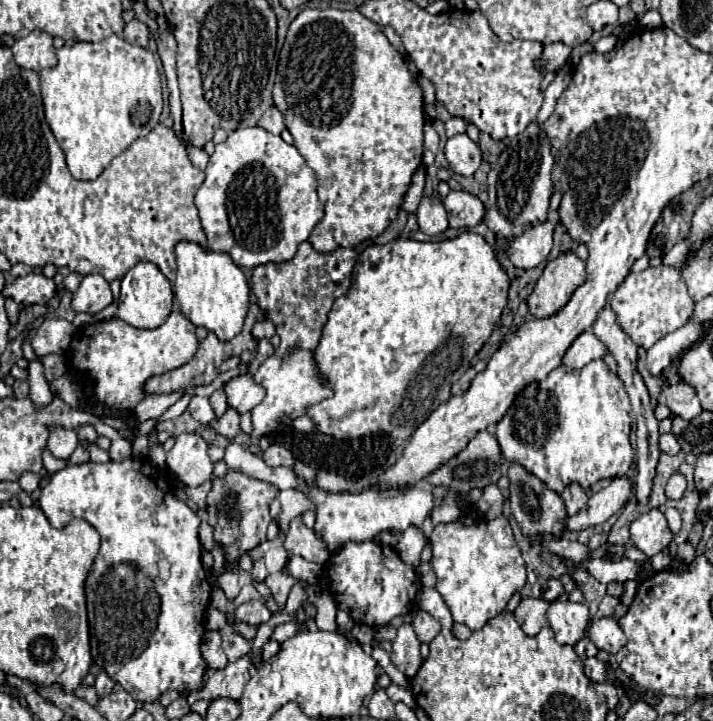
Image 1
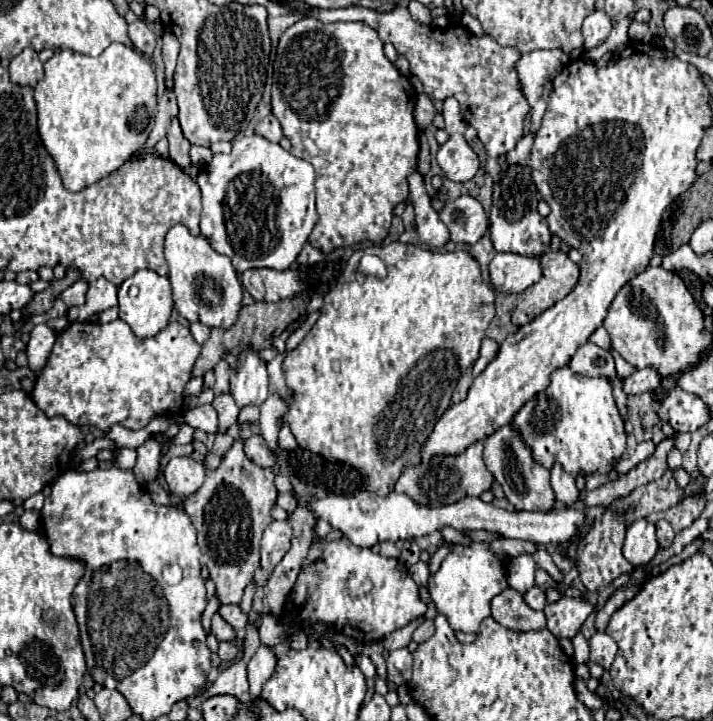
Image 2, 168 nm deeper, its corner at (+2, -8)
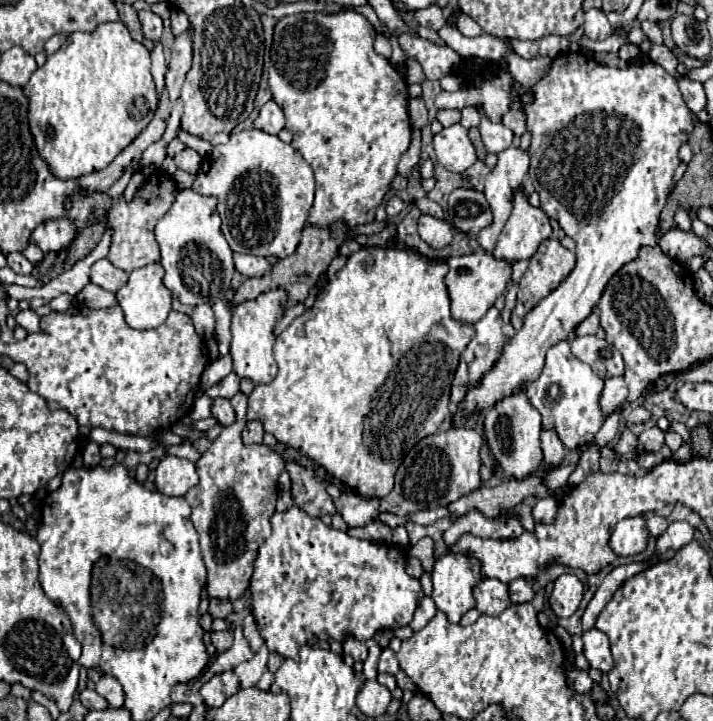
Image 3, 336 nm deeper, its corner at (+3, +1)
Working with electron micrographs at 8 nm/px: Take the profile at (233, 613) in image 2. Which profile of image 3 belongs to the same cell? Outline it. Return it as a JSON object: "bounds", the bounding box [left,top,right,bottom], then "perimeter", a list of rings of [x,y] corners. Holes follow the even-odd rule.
{"bounds":[208,598,232,618],"perimeter":[[[212,598],[212,600],[210,600],[208,614],[210,614],[212,618],[226,618],[228,614],[232,614],[232,602],[224,602],[224,600]]]}

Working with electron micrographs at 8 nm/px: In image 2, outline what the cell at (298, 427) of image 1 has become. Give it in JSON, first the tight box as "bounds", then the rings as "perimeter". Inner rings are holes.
{"bounds":[279,423,297,449],"perimeter":[[[283,423],[281,431],[279,431],[279,447],[281,449],[297,449],[297,439],[291,433],[291,429],[289,429],[287,423]]]}

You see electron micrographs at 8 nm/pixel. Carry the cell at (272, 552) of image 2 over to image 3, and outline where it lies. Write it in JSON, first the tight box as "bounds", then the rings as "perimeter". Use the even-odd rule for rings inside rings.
{"bounds":[250,506,424,658],"perimeter":[[[292,506],[290,510],[276,512],[272,516],[272,534],[262,544],[262,548],[258,552],[258,558],[254,562],[254,578],[250,580],[250,594],[252,594],[252,614],[254,614],[254,620],[256,620],[258,632],[260,632],[262,640],[264,640],[264,644],[268,646],[268,650],[280,654],[282,658],[296,658],[298,650],[302,646],[314,646],[314,640],[326,640],[326,642],[338,640],[338,642],[344,642],[348,636],[352,636],[352,638],[356,638],[360,642],[366,642],[378,630],[386,630],[386,628],[396,630],[400,626],[410,624],[410,620],[414,616],[414,610],[416,610],[416,604],[424,596],[424,590],[422,590],[422,586],[420,586],[420,582],[416,578],[406,574],[406,552],[404,550],[400,550],[400,548],[396,548],[392,544],[378,544],[378,542],[368,542],[368,540],[360,540],[360,538],[348,536],[346,532],[340,532],[340,530],[336,530],[332,526],[326,526],[320,518],[308,516],[298,506]]]}

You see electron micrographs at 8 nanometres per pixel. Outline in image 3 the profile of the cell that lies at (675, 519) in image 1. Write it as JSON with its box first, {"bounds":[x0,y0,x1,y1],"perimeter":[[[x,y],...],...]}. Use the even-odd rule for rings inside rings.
{"bounds":[646,516,668,536],"perimeter":[[[650,516],[648,520],[646,520],[646,528],[648,528],[648,532],[652,534],[652,536],[660,536],[666,528],[668,528],[668,522],[666,522],[666,518],[662,518],[662,516]]]}

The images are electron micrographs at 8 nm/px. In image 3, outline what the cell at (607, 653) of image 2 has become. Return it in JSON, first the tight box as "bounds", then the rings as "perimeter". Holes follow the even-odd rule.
{"bounds":[582,628,614,672],"perimeter":[[[592,628],[582,634],[582,642],[584,642],[584,656],[588,658],[590,668],[598,668],[602,672],[608,672],[614,666],[610,642],[604,632]]]}

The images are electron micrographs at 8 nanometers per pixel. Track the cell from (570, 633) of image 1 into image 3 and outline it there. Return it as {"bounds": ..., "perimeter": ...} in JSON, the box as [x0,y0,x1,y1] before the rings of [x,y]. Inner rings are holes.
{"bounds":[550,574,584,618],"perimeter":[[[562,574],[554,582],[554,590],[550,596],[550,608],[552,612],[562,618],[562,616],[572,616],[580,602],[582,602],[582,592],[584,586],[574,574]]]}

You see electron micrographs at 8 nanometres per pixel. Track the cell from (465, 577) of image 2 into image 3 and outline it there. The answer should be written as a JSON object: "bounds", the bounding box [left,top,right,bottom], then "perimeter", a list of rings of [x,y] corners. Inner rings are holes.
{"bounds":[432,552,480,622],"perimeter":[[[446,552],[432,570],[432,600],[450,622],[460,622],[462,614],[476,606],[472,588],[480,582],[480,564],[464,554]]]}

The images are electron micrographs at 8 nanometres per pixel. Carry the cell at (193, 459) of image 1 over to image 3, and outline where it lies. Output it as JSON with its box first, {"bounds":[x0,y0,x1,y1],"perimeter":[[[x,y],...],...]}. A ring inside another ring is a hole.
{"bounds":[154,456,198,496],"perimeter":[[[166,456],[156,468],[154,484],[160,494],[166,496],[184,496],[192,486],[198,484],[198,474],[194,462],[186,458]]]}

